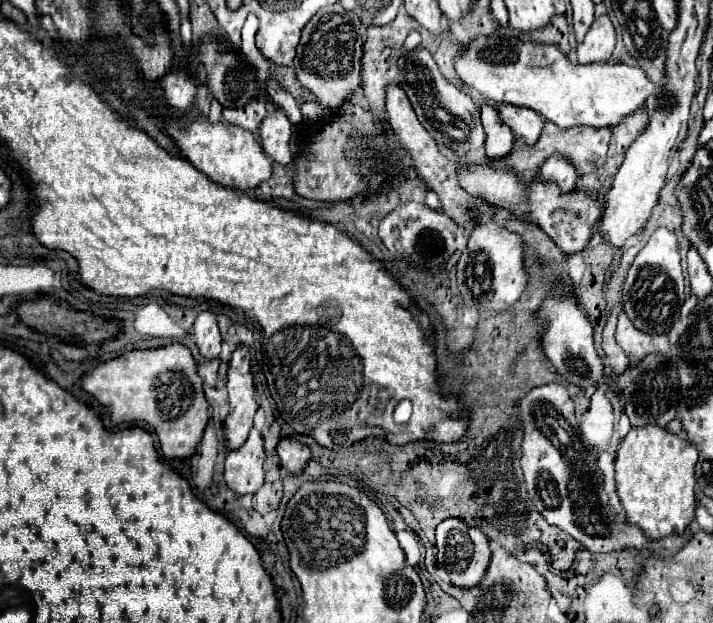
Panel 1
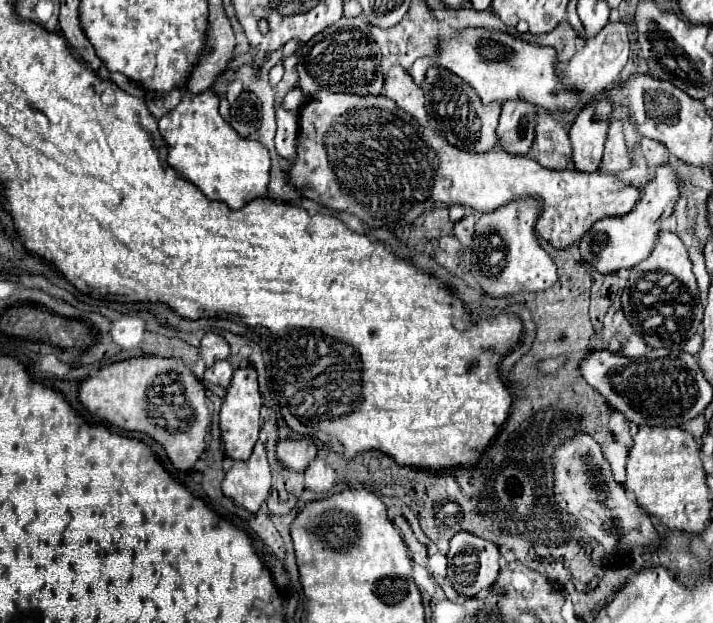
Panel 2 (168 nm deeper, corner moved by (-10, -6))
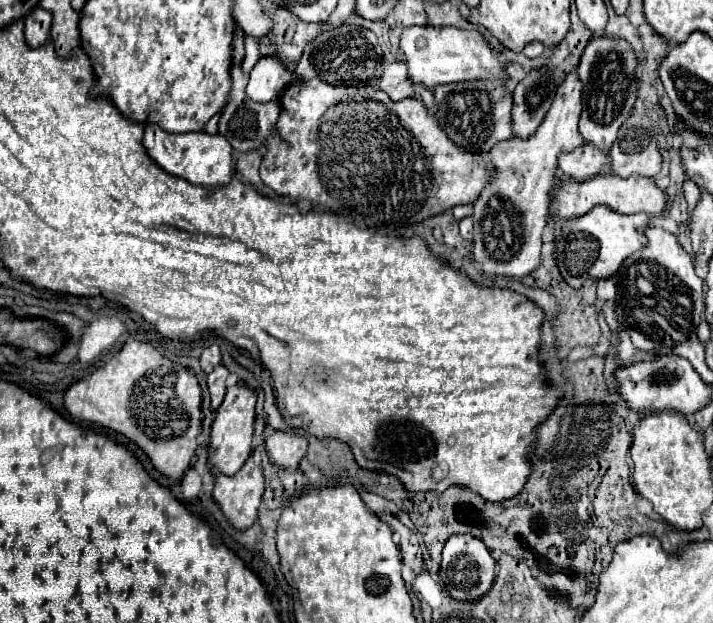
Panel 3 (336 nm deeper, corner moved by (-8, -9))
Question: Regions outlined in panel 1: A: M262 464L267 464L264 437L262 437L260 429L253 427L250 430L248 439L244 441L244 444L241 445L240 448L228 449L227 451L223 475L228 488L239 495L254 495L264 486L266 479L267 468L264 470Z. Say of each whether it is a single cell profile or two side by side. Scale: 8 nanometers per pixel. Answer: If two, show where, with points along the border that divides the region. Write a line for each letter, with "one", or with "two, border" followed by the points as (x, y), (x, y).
A: one

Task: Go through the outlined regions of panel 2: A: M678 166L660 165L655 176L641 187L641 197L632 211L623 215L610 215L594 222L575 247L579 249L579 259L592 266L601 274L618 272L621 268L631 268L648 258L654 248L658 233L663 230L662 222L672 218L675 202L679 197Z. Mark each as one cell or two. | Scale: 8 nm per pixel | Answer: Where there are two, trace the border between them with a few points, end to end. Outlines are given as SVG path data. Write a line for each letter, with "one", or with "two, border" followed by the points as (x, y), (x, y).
A: one

